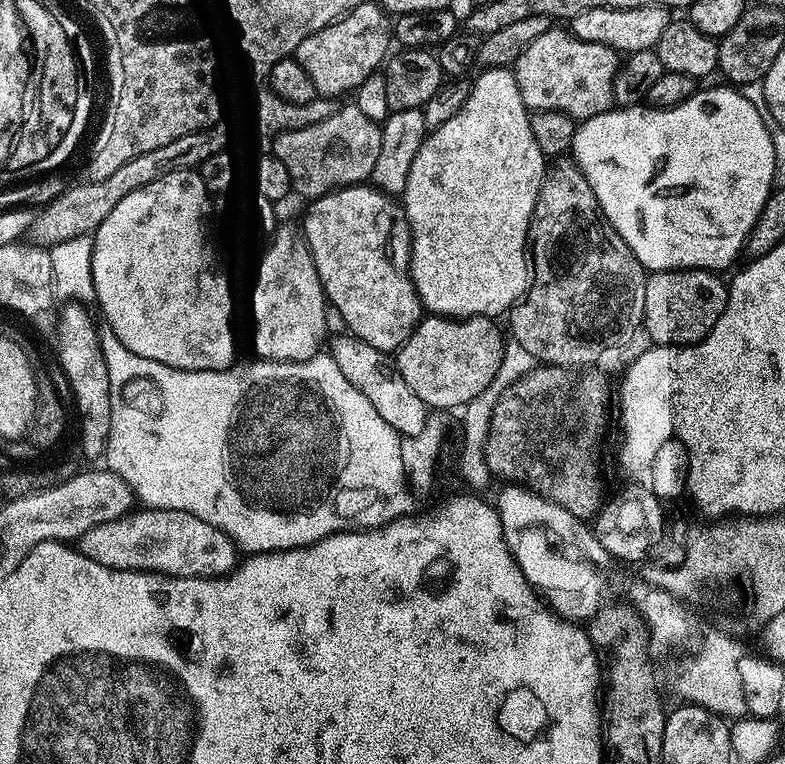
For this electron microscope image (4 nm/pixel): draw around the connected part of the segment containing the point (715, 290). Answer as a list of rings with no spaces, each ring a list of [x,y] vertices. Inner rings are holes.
[[[685,269],[679,272],[660,271],[649,275],[646,284],[643,329],[648,332],[649,340],[657,347],[684,347],[703,340],[722,316],[728,301],[728,284],[721,275],[700,269]]]

